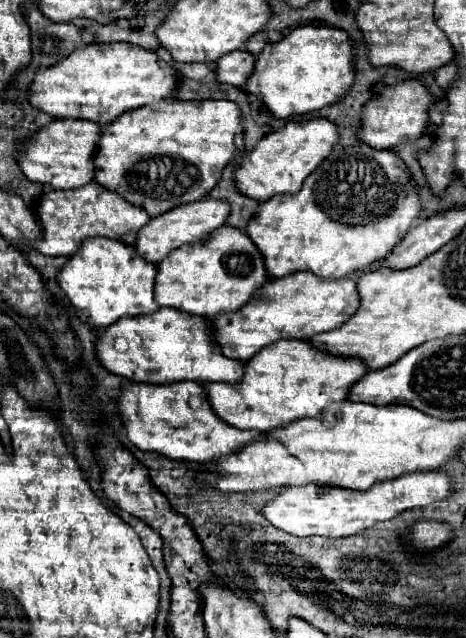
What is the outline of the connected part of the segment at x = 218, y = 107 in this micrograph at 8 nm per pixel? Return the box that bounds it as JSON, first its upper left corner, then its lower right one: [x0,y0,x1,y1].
[94,100,244,218]

